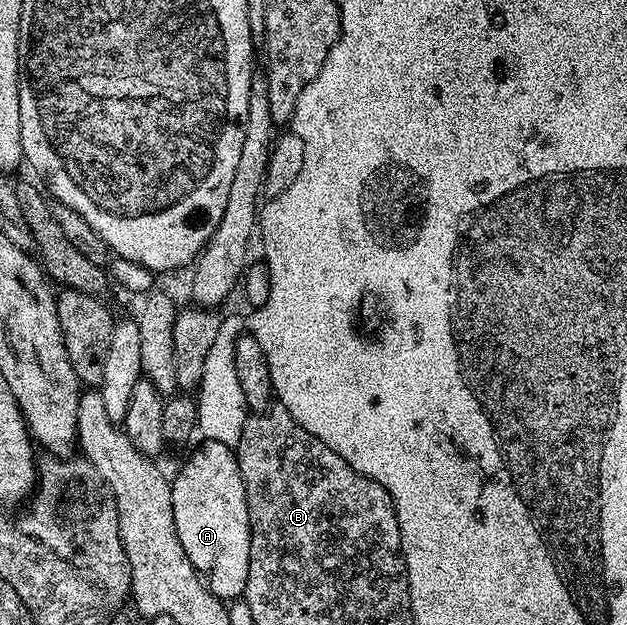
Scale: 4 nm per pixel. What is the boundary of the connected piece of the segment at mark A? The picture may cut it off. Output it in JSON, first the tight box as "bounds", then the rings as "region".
{"bounds":[172,440,250,603],"region":[[[203,440],[182,465],[182,473],[172,477],[172,511],[176,535],[184,555],[204,578],[210,594],[223,603],[241,598],[248,583],[250,524],[244,479],[240,475],[237,452],[231,446]]]}

